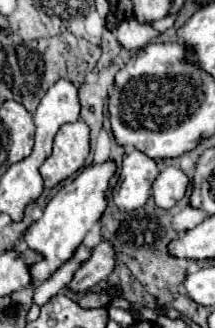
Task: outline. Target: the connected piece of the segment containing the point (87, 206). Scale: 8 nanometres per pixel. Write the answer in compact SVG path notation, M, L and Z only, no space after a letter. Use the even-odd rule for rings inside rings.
M111 159L99 165L87 165L69 185L63 185L53 195L53 199L47 203L43 211L43 217L27 229L27 233L23 235L23 241L27 243L29 249L35 249L37 253L43 255L43 261L31 267L33 281L47 279L81 245L85 235L91 231L91 227L99 221L99 217L107 209L107 189L115 173L117 173L117 163Z

